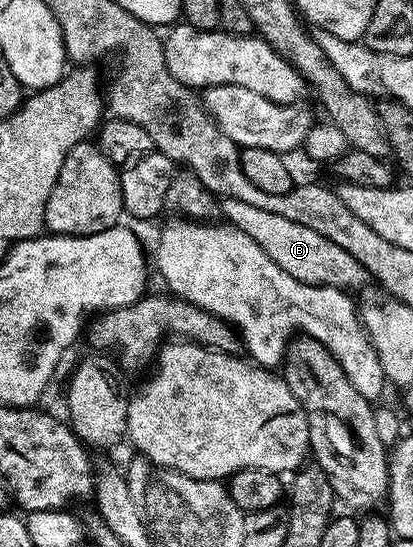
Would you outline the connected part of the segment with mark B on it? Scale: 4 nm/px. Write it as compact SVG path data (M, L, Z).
M226 198L220 203L220 213L225 214L224 221L230 226L247 232L287 276L295 276L303 284L312 286L330 286L346 292L354 292L360 286L371 282L371 275L365 270L347 248L339 248L339 244L327 240L327 236L319 236L315 228L299 224L295 220L287 220L287 216L279 216L279 212L267 212L267 208L255 208L255 204L246 204L243 200Z

